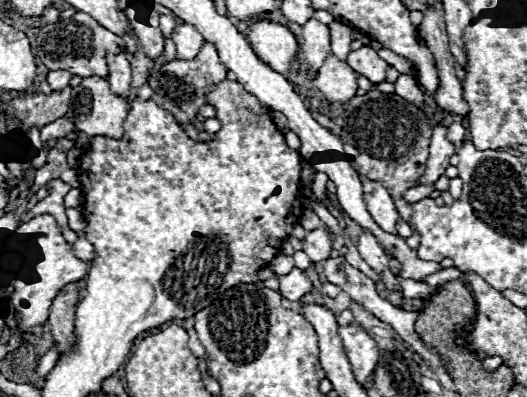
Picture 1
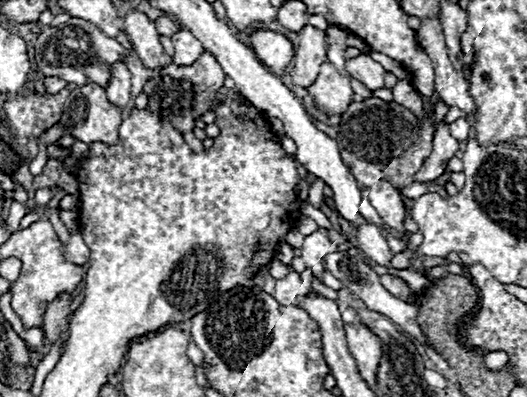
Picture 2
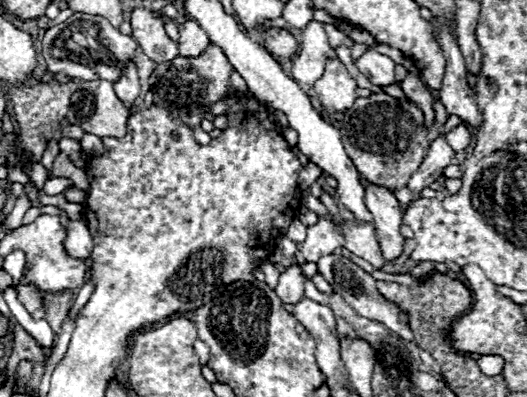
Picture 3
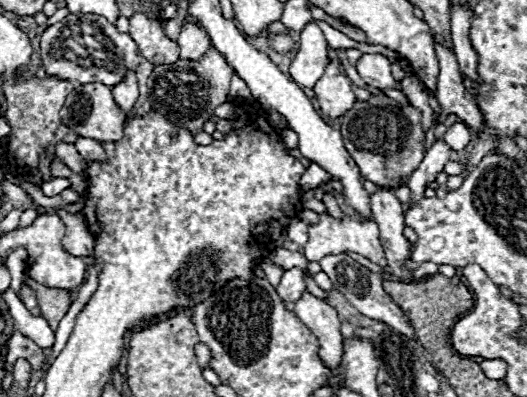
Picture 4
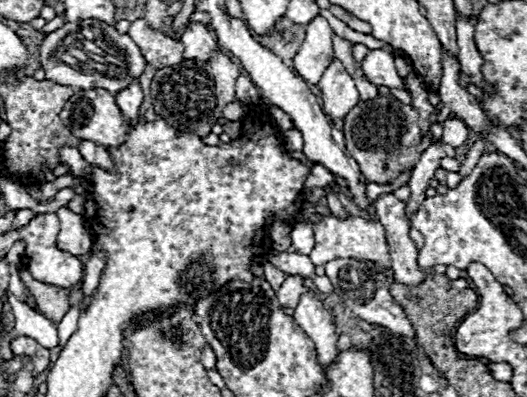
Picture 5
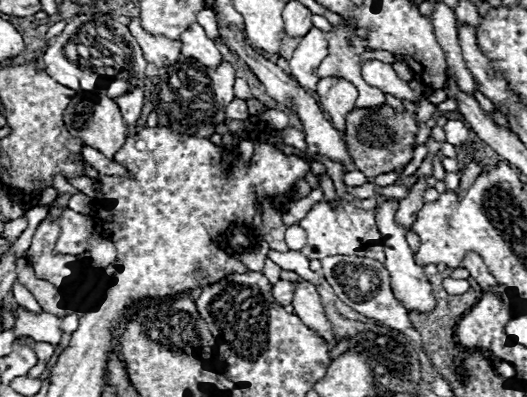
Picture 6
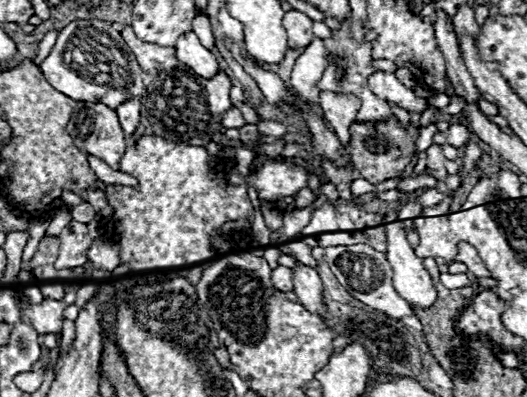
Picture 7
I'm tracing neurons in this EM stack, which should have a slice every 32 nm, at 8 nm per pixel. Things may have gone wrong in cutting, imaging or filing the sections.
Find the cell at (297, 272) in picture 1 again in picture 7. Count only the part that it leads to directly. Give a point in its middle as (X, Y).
(282, 278)

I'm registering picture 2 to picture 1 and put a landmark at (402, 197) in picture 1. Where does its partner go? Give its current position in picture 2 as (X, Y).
(406, 191)

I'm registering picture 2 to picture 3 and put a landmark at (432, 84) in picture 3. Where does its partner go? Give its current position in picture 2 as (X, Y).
(423, 91)

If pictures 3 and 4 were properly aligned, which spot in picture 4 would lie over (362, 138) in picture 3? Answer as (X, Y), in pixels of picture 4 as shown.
(363, 140)

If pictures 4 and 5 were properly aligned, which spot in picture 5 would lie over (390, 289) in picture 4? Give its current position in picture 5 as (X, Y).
(393, 293)

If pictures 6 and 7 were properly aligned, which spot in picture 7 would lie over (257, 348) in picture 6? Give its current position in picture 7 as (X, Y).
(257, 336)

